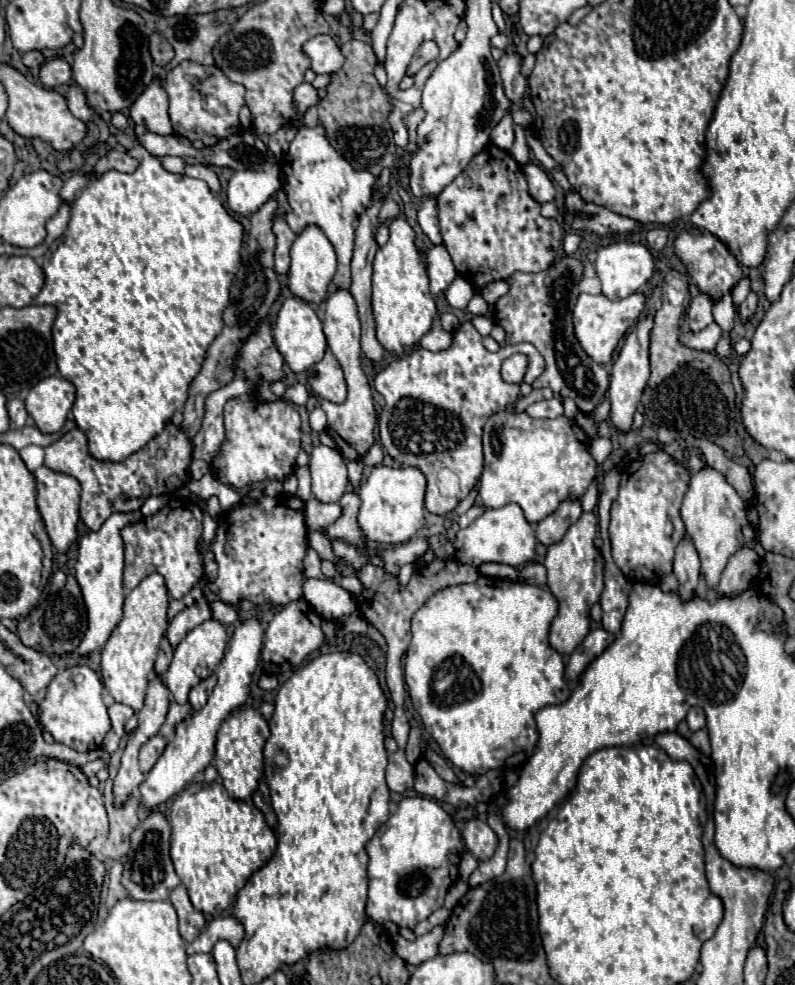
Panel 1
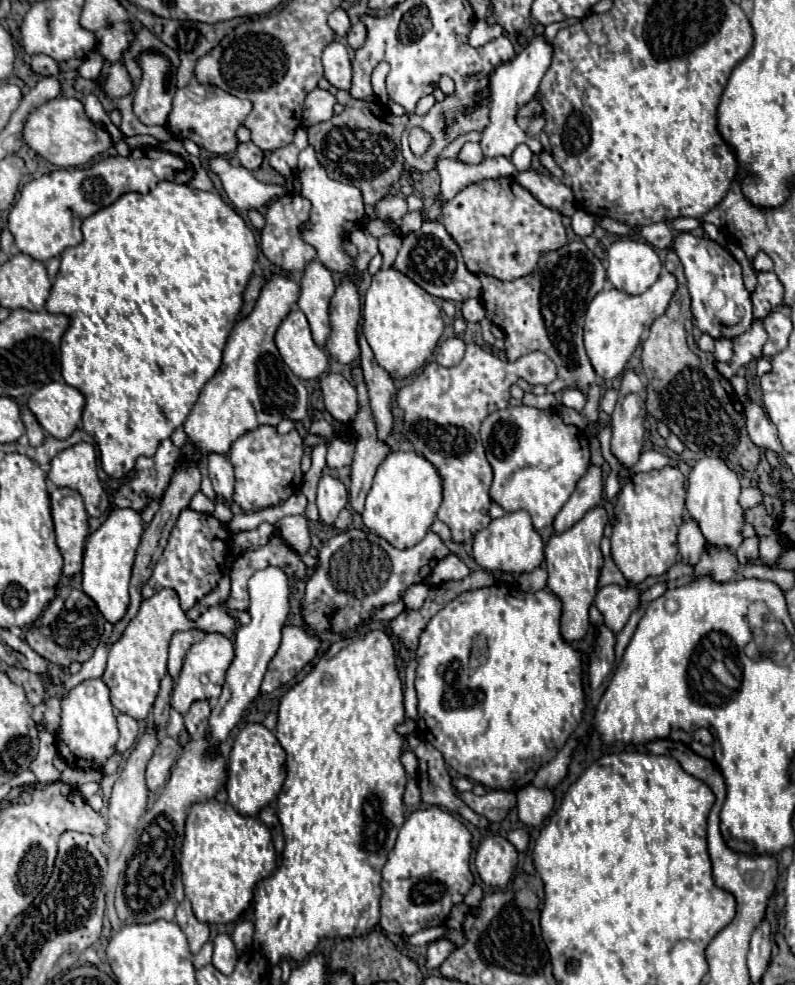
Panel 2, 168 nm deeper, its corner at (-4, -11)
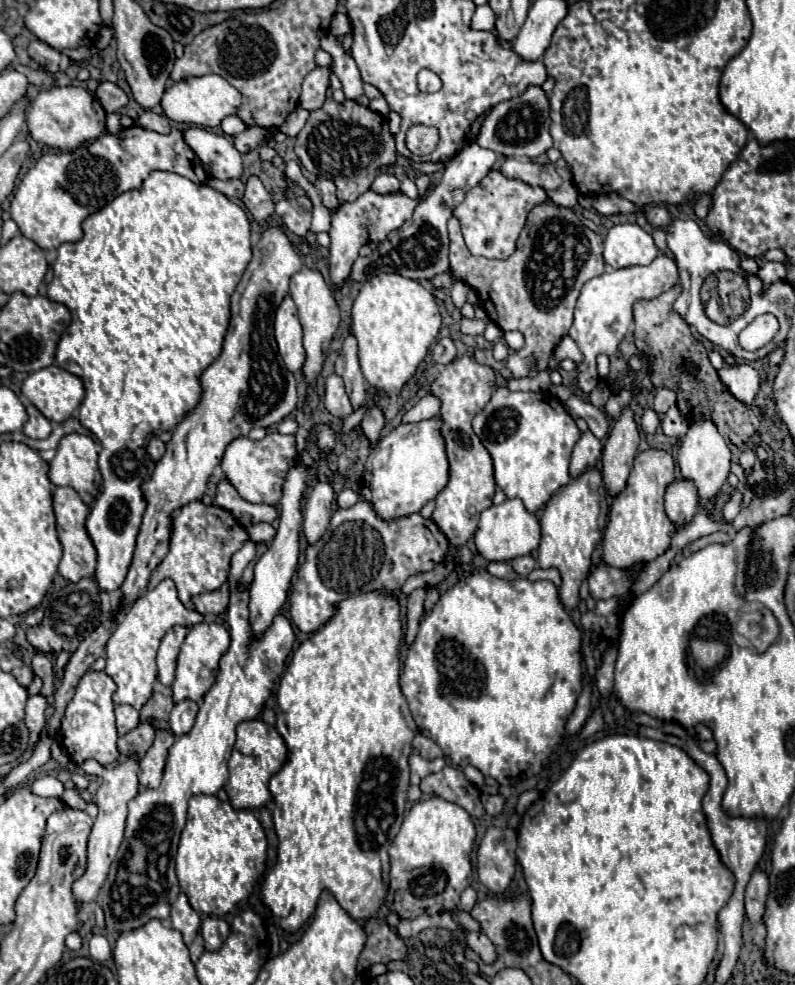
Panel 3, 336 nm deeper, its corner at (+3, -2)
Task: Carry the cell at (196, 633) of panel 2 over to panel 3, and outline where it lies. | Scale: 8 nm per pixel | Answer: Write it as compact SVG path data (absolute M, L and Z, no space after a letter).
M176 625L162 637L162 643L160 643L160 649L158 649L158 655L156 655L156 663L158 663L158 679L166 687L170 687L172 681L174 681L176 659L178 659L180 645L182 645L186 633L188 633L186 627Z

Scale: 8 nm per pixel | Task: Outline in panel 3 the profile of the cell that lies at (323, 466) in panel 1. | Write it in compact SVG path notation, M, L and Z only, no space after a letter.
M318 481L310 489L304 505L304 535L310 545L324 535L332 517L332 509L334 509L334 491L328 481Z

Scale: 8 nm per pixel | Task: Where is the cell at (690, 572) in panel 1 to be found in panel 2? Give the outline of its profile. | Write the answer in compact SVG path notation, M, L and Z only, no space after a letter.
M687 518L681 524L679 534L677 534L677 546L679 546L679 556L681 556L683 564L695 566L701 560L707 542L705 542L699 526L691 518Z

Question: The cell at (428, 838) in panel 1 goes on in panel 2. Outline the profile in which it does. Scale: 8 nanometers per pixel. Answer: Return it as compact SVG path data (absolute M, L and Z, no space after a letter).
M437 806L415 810L409 814L405 824L401 826L397 842L387 856L387 864L383 866L381 876L383 876L381 880L383 894L381 894L381 922L379 924L385 932L399 934L399 936L411 936L425 928L443 926L451 908L463 902L463 896L473 884L471 834L455 816L451 816L449 812Z

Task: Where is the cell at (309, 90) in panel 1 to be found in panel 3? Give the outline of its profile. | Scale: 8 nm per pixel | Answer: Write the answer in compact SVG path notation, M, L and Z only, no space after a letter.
M316 67L312 73L306 75L302 93L300 93L300 105L308 111L320 109L326 99L326 89L330 83L332 67Z

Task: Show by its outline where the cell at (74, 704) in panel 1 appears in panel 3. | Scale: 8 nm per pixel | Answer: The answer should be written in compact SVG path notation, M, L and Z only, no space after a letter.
M88 671L80 679L80 683L76 687L76 695L68 703L64 719L62 719L62 727L60 727L62 745L66 747L66 751L74 763L80 765L86 759L96 759L100 765L108 765L120 757L120 753L116 749L118 733L116 733L114 703L112 703L114 691L116 691L116 683L106 673Z

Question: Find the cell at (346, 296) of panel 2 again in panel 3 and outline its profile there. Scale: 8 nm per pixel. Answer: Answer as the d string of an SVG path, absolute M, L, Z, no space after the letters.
M368 189L364 195L360 195L352 203L340 203L332 211L332 227L328 231L330 235L330 257L328 257L328 269L330 279L334 285L342 285L346 277L350 275L352 263L358 257L358 249L366 243L380 243L388 237L390 231L398 229L402 223L406 223L412 217L412 209L418 205L418 199L410 199L402 191L380 195L372 189Z

